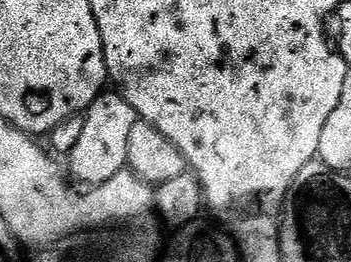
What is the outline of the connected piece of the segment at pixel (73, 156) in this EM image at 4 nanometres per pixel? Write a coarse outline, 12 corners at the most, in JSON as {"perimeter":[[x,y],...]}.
{"perimeter":[[103,92],[67,155],[72,181],[98,186],[128,167],[135,108]]}

